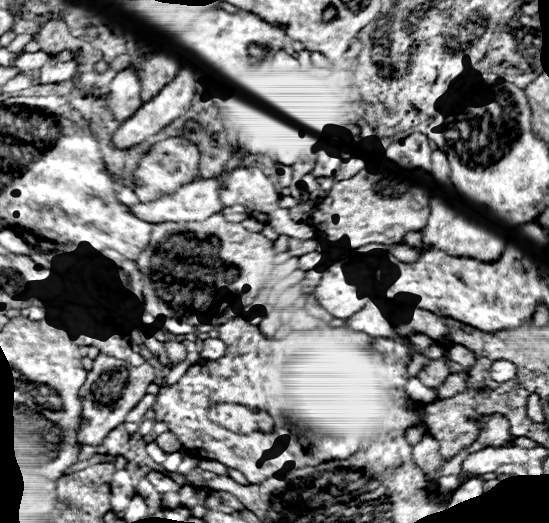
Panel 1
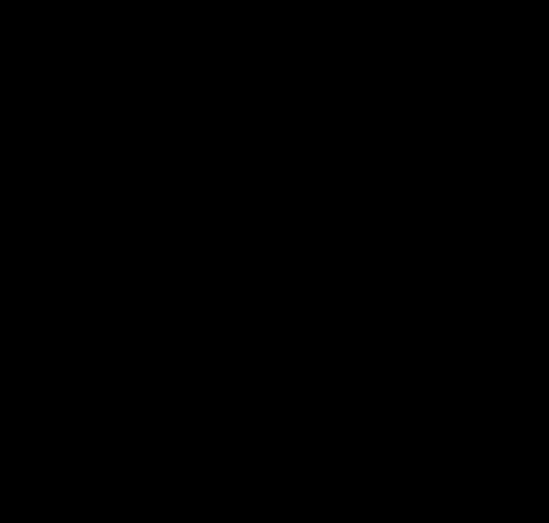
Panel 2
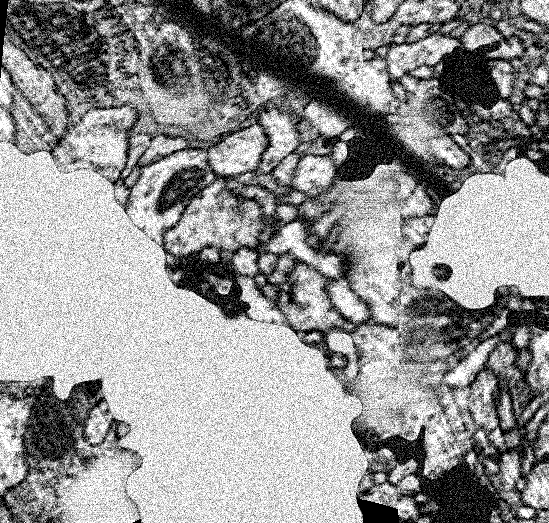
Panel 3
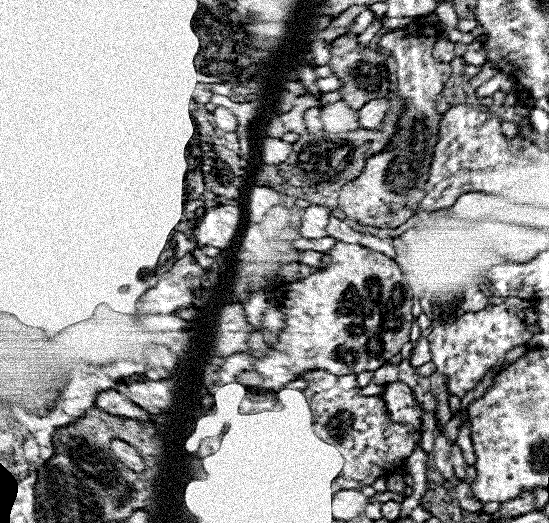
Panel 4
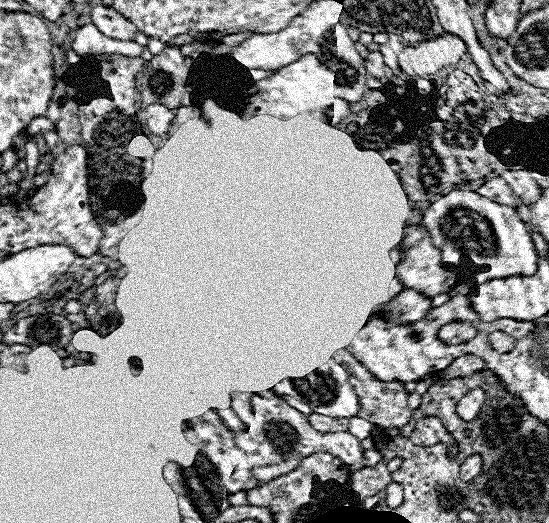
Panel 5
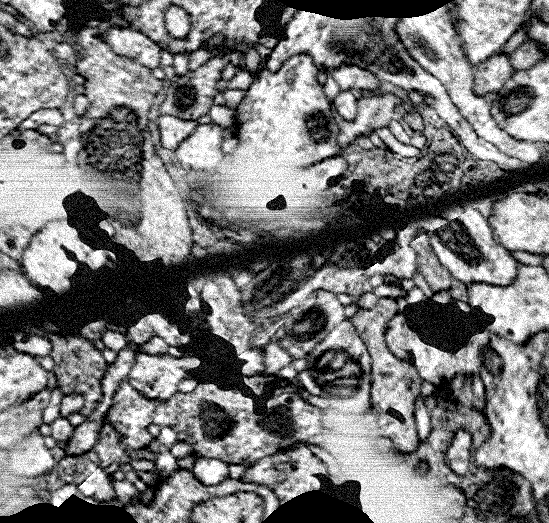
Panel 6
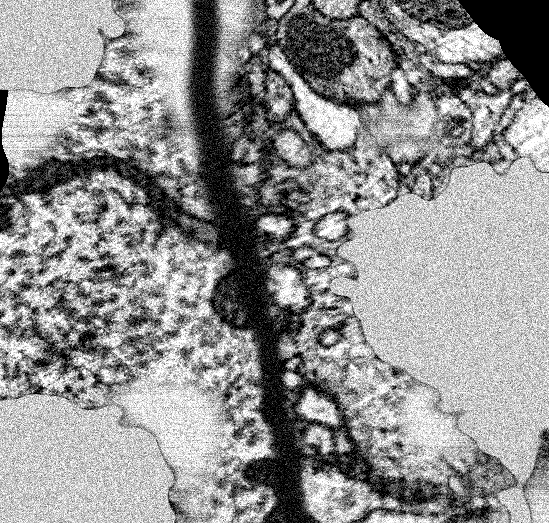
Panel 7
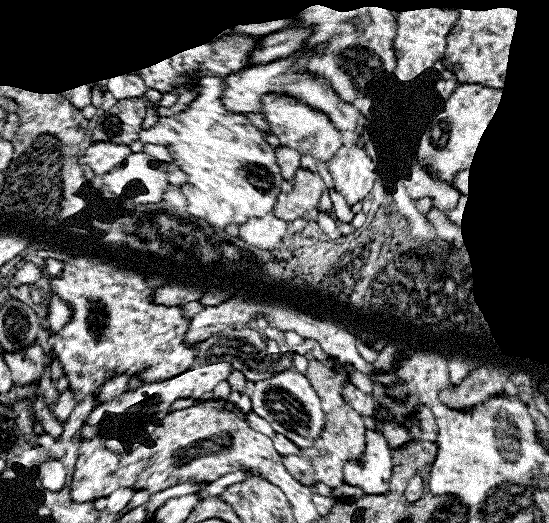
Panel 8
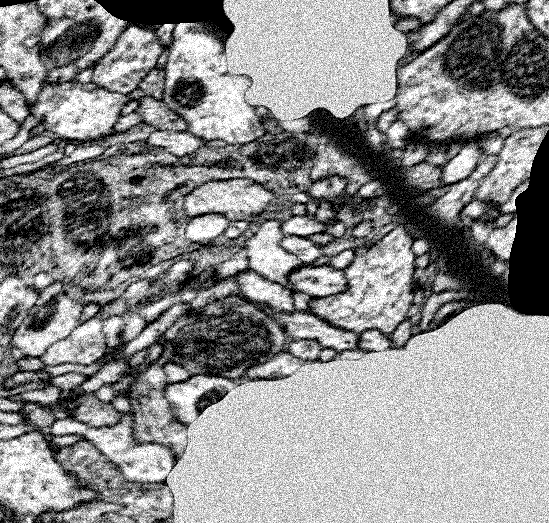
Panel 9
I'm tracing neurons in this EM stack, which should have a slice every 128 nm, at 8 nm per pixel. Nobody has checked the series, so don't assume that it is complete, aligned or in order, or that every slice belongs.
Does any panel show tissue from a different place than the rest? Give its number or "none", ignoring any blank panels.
7

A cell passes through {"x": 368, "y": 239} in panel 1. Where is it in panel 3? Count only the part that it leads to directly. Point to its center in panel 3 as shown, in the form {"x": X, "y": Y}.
{"x": 209, "y": 214}

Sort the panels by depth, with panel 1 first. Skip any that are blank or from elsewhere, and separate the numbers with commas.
1, 3, 4, 5, 6, 8, 9

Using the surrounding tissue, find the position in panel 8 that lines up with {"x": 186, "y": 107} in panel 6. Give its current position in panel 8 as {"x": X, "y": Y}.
{"x": 107, "y": 142}

